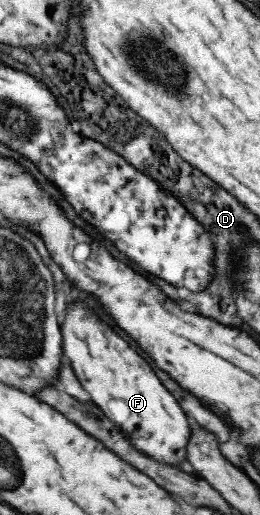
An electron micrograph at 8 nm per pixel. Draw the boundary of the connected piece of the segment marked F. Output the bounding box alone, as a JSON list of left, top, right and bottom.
[60,304,191,466]

